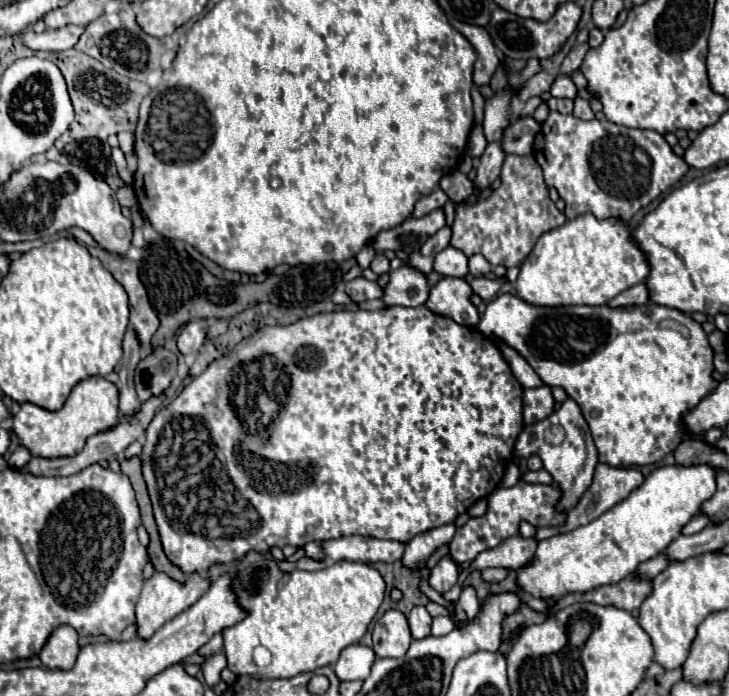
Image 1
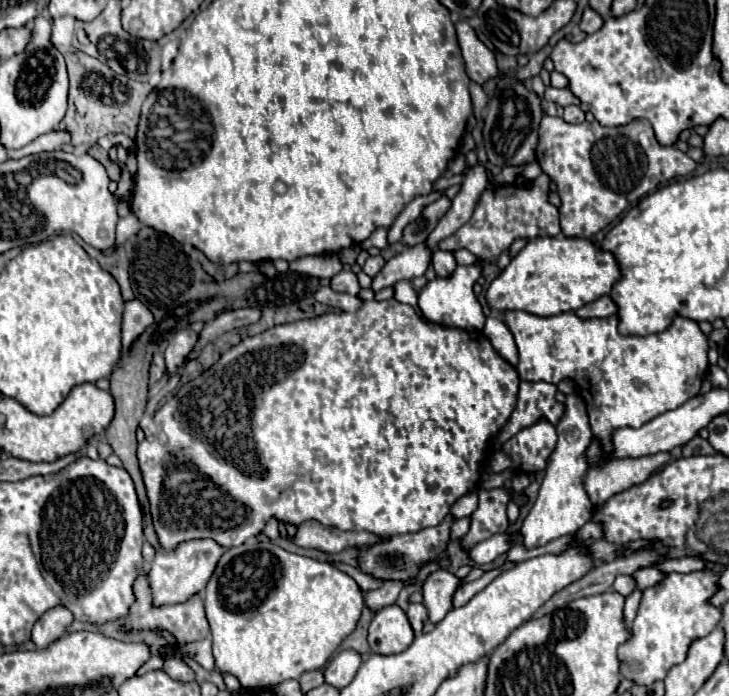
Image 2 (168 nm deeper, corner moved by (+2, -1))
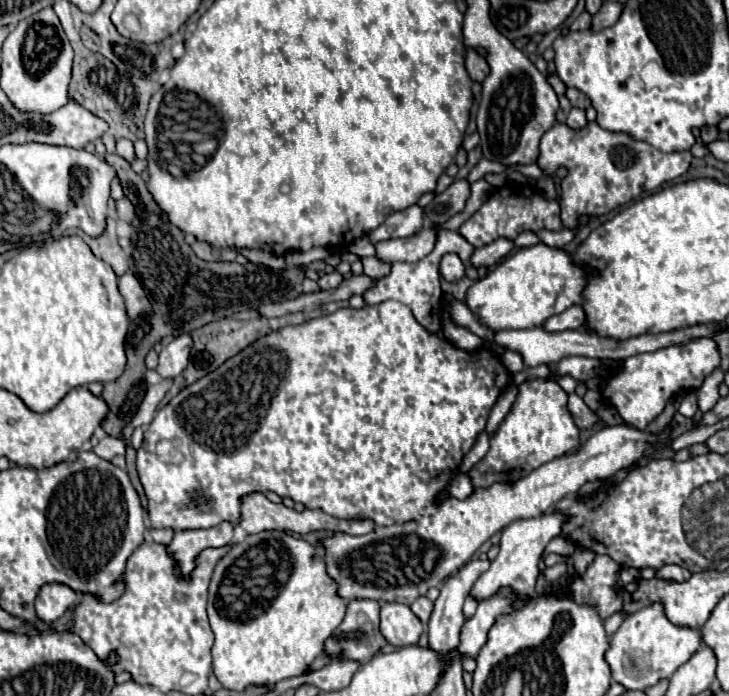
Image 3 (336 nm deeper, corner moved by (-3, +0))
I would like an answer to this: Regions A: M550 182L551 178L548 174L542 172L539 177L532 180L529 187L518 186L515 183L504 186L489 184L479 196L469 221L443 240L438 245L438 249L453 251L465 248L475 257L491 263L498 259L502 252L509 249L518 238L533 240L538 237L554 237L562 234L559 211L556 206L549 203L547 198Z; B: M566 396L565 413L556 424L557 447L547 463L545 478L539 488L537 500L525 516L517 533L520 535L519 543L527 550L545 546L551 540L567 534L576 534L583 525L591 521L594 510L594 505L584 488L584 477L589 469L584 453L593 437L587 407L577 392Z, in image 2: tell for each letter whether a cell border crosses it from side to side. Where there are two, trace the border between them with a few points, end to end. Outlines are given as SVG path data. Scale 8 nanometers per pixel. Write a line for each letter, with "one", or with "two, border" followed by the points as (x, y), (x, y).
A: one
B: one

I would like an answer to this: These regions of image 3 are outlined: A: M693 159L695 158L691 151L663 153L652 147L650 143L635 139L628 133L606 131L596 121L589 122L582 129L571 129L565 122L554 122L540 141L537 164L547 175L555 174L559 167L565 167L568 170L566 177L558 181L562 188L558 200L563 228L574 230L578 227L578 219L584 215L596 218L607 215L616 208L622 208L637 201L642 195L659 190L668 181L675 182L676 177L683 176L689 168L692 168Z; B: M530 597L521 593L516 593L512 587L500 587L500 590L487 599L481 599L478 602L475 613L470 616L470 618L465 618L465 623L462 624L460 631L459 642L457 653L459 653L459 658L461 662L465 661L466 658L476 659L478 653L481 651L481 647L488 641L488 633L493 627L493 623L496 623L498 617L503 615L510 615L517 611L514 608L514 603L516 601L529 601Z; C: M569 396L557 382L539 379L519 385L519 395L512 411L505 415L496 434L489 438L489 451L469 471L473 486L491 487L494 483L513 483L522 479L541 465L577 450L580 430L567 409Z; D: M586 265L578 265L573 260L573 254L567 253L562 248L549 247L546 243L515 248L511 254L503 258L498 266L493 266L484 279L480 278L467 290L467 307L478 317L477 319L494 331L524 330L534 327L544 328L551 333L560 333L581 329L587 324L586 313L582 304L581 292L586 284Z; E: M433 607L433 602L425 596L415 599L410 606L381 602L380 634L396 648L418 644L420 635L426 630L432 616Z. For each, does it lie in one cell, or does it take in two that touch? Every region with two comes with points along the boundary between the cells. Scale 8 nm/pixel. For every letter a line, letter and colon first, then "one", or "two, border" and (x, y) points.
A: one
B: one
C: one
D: two, border (580, 304), (572, 304), (558, 314), (554, 314), (543, 327)
E: two, border (409, 606), (416, 617), (425, 627)

